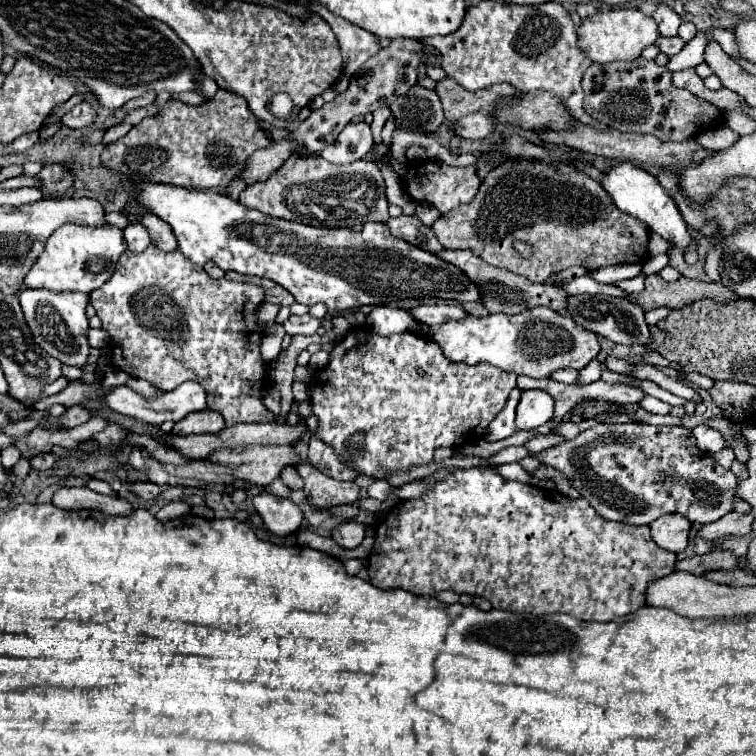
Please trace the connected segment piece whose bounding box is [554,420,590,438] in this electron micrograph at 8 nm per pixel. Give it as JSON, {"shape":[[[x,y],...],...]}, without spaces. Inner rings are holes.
{"shape":[[[582,420],[580,424],[572,424],[572,422],[562,422],[558,428],[554,428],[554,432],[558,432],[558,434],[562,434],[564,438],[574,438],[580,430],[586,430],[586,428],[590,428],[590,424],[588,424],[588,420]]]}

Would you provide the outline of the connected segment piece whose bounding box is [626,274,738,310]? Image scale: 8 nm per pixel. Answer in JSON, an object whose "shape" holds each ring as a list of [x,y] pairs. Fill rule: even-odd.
{"shape":[[[650,274],[646,276],[646,288],[640,294],[630,294],[626,298],[644,310],[654,310],[660,306],[668,306],[674,310],[674,308],[684,308],[686,304],[702,298],[728,302],[728,300],[736,300],[738,296],[732,290],[726,290],[726,286],[718,286],[714,282],[700,282],[692,278],[666,282],[658,274]]]}

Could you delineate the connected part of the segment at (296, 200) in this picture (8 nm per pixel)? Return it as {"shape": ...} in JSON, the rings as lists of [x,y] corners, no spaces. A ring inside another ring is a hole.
{"shape":[[[290,154],[290,158],[264,182],[254,182],[240,192],[238,202],[272,218],[292,220],[318,228],[354,228],[356,224],[390,220],[386,186],[376,162],[362,158],[348,166],[334,166],[320,156]]]}

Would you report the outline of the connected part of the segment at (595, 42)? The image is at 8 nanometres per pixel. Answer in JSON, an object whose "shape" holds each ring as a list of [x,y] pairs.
{"shape":[[[618,8],[610,12],[598,12],[586,20],[582,20],[578,28],[578,48],[592,62],[608,64],[608,62],[632,62],[642,50],[658,38],[658,26],[650,16],[644,16],[638,8]]]}

